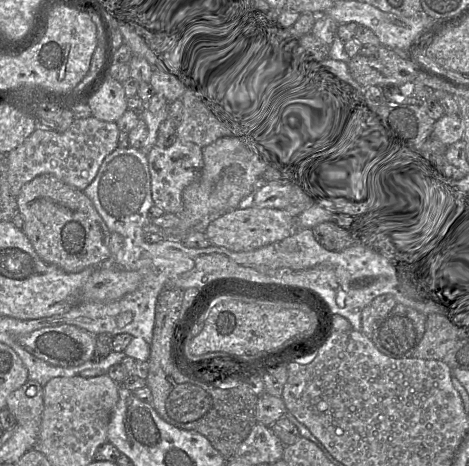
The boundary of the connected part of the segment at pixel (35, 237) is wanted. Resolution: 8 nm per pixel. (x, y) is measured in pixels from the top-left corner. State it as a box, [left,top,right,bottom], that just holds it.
[17,174,111,273]

